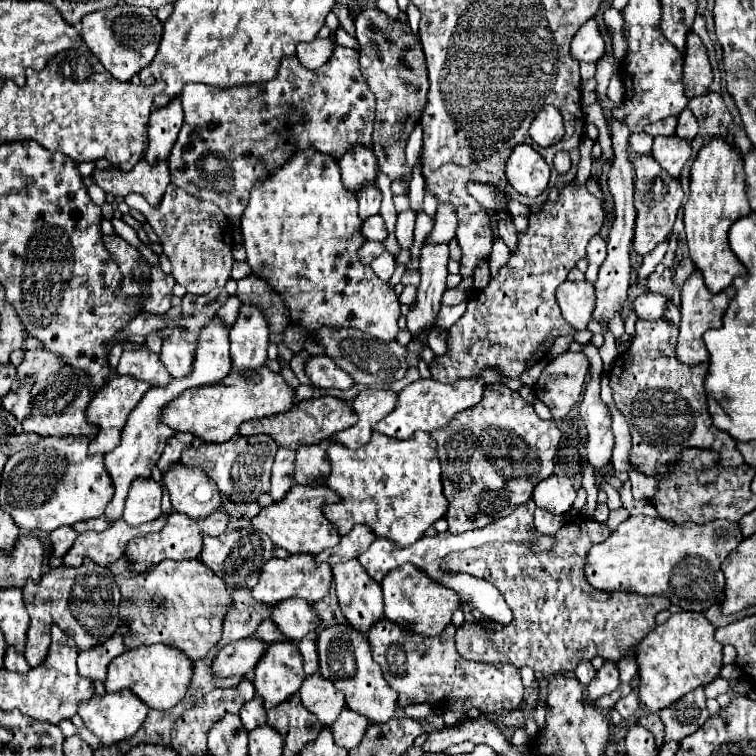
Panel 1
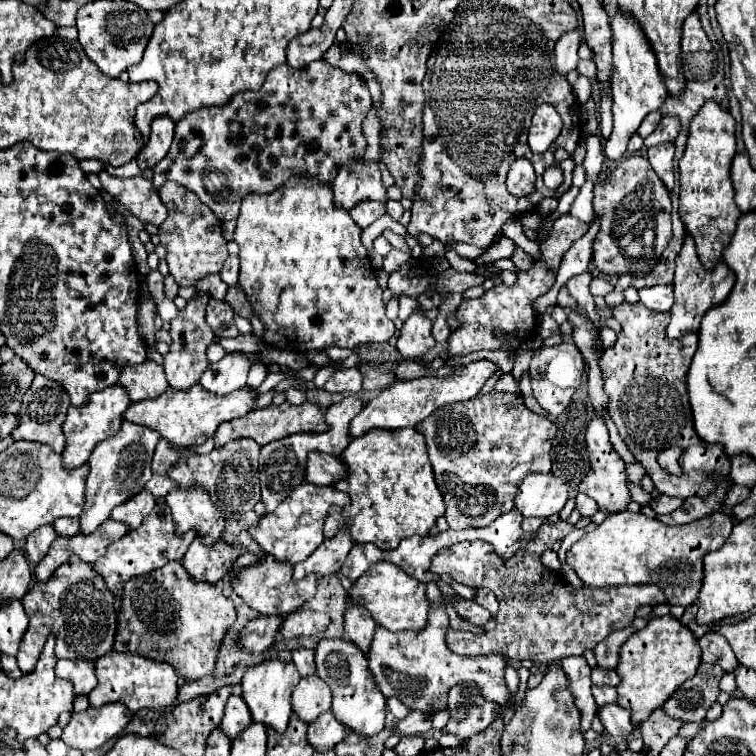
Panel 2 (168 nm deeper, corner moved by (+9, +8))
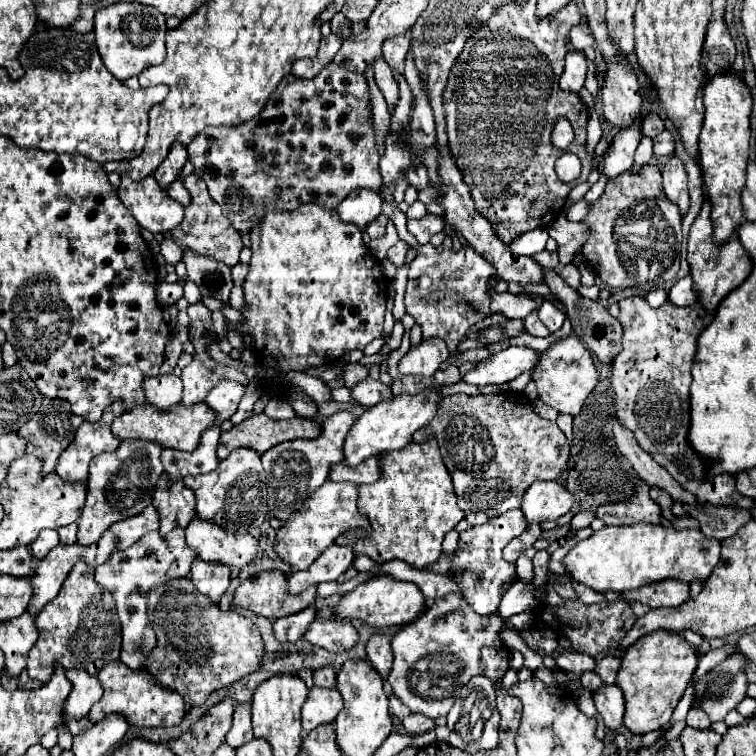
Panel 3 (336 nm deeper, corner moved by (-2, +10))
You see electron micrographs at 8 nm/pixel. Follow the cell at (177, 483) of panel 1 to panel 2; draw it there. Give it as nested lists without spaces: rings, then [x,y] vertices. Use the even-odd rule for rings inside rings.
[[[203,487],[175,489],[165,497],[165,501],[173,511],[177,535],[185,535],[187,531],[195,529],[201,537],[201,543],[207,547],[213,547],[223,539],[225,521],[219,515],[217,507],[213,507]]]

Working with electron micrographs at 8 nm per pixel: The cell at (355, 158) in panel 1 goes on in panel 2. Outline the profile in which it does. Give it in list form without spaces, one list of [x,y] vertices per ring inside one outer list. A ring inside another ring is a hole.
[[[353,163],[343,167],[331,183],[333,201],[339,209],[353,209],[361,201],[387,203],[387,187],[381,181],[381,171],[377,163]]]

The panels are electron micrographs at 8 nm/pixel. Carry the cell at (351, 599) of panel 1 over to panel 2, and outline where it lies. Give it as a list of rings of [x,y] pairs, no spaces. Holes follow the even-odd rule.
[[[347,599],[347,603],[351,609],[347,609],[345,613],[345,639],[355,643],[363,653],[369,653],[369,643],[377,625],[373,623],[373,619],[369,619],[369,611],[351,605],[351,599]]]

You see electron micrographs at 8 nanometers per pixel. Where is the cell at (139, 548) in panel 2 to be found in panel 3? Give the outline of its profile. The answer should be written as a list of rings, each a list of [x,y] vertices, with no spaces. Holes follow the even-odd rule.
[[[174,527],[166,537],[162,537],[158,531],[146,533],[140,541],[136,541],[136,545],[124,551],[114,551],[104,565],[96,567],[96,581],[116,599],[124,637],[120,661],[124,661],[128,667],[142,669],[146,653],[150,653],[156,643],[150,621],[146,617],[146,593],[160,581],[188,575],[188,569],[194,559],[196,553],[192,553],[192,549],[186,545],[182,537],[182,527]]]

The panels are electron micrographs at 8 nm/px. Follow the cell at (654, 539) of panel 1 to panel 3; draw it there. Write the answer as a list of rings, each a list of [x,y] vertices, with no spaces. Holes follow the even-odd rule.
[[[620,525],[602,527],[586,541],[580,541],[566,557],[566,571],[594,591],[630,591],[642,585],[678,579],[684,583],[706,581],[720,559],[720,541],[704,537],[700,529],[672,529],[664,525]]]

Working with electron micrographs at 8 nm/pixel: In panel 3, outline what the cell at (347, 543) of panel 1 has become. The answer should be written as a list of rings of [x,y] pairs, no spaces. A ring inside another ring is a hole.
[[[330,545],[308,569],[290,575],[290,591],[300,593],[306,587],[318,585],[322,581],[336,581],[352,567],[352,561],[352,545]]]

